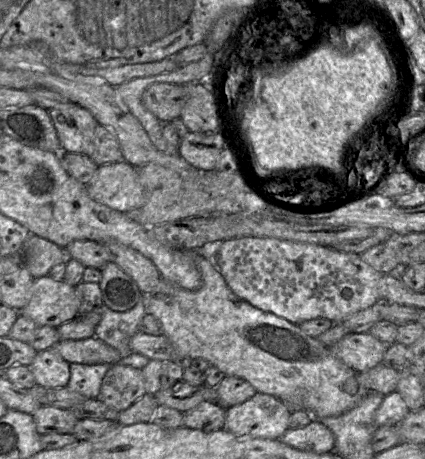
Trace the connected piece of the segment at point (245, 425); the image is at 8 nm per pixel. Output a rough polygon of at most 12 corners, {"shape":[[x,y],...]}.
{"shape":[[256,392],[226,409],[237,436],[280,439],[291,413],[281,399]]}

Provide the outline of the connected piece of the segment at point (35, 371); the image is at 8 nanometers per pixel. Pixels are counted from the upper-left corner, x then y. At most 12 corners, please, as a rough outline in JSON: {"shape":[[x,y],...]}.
{"shape":[[52,348],[29,368],[36,385],[66,387],[69,363]]}

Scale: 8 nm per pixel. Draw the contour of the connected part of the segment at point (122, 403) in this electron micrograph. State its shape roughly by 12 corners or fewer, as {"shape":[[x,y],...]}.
{"shape":[[118,362],[97,399],[121,412],[145,393],[142,369]]}

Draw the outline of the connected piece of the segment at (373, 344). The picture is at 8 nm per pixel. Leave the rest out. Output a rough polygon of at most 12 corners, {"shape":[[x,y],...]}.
{"shape":[[349,333],[329,348],[362,373],[381,364],[387,344]]}

